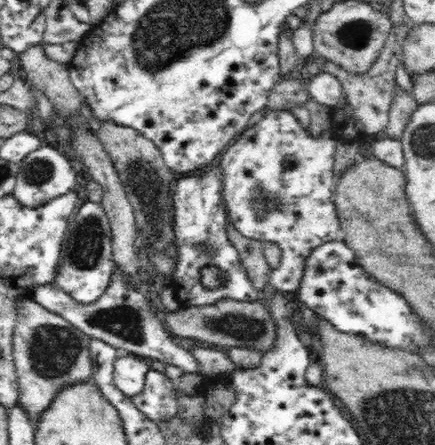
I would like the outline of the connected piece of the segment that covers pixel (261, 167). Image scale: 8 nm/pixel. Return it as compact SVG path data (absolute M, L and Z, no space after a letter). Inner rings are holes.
M266 110L252 130L245 130L237 136L219 157L223 172L221 194L227 218L245 238L278 246L280 263L271 271L269 283L280 292L289 293L300 288L306 260L316 248L334 240L344 241L344 230L333 202L336 188L336 164L333 162L337 140L330 130L320 132L320 136L308 131L292 111Z

